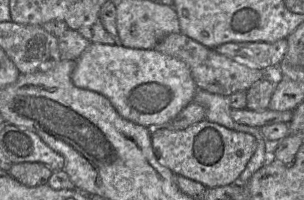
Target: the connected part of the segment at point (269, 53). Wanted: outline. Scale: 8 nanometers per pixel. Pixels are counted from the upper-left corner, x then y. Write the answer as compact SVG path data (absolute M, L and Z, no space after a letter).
M286 39L274 43L266 42L229 42L215 48L227 57L241 60L265 71L274 70L287 53Z

